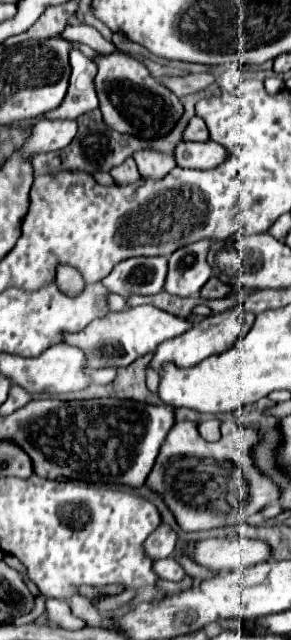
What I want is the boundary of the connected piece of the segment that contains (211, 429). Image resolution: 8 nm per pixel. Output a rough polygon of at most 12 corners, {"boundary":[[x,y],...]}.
{"boundary":[[220,419],[200,423],[198,433],[206,441],[220,439]]}

